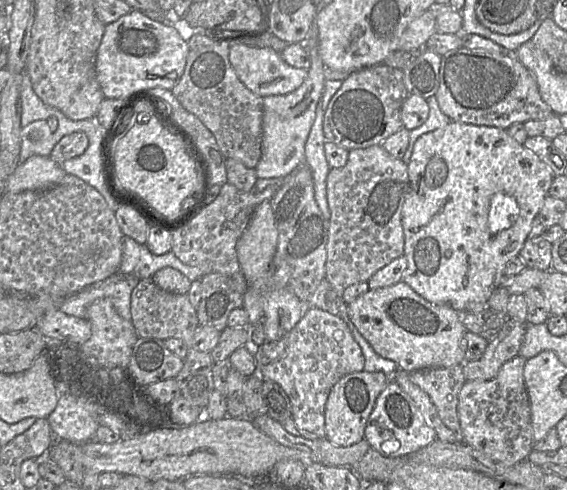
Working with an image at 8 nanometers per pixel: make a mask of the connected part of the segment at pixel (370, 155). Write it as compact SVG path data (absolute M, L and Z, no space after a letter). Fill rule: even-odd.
M382 145L350 150L344 167L330 169L326 191L331 217L325 278L338 295L353 284L368 282L378 270L404 255L402 209L410 188L408 165L391 156Z

